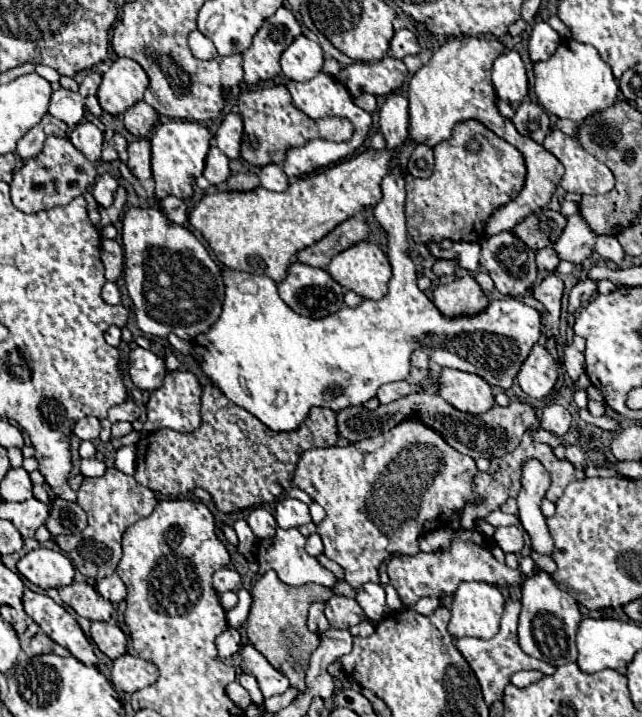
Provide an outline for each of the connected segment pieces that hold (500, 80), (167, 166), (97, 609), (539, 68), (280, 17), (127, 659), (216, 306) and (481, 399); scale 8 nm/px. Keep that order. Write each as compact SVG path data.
M509 50L501 54L493 62L493 86L499 96L499 100L505 100L509 104L519 104L527 98L527 74L521 56L515 50Z
M169 120L161 126L157 126L155 134L151 136L151 170L155 180L155 196L161 200L165 196L177 196L177 198L189 198L193 192L193 182L197 176L201 176L205 168L205 158L211 144L211 132L201 126L199 122L187 122L187 120Z
M73 582L71 586L59 588L61 600L71 606L79 616L89 620L103 620L109 622L115 608L109 600L105 600L91 584L87 582Z
M565 40L549 60L535 64L535 94L547 112L559 118L581 122L593 116L593 112L613 106L619 86L609 64L593 46L577 40Z
M283 6L269 20L265 20L253 38L253 46L241 56L245 84L255 86L259 82L275 80L281 74L281 54L299 34L301 26L297 18Z
M123 654L115 660L111 668L111 682L117 690L133 694L149 684L153 684L159 676L159 670L153 662L147 662L139 656Z
M129 208L123 218L125 284L135 304L137 326L165 338L169 332L193 340L221 314L223 278L205 246L185 226L171 222L159 208Z
M445 368L439 376L439 396L469 414L483 414L495 406L491 386L483 378L451 368Z

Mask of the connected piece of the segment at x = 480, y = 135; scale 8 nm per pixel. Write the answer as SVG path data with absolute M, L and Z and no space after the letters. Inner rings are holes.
M477 120L457 124L451 138L437 144L433 150L435 170L429 178L405 176L407 230L415 242L479 242L485 236L487 218L497 208L515 200L525 186L525 158L515 146L501 140Z

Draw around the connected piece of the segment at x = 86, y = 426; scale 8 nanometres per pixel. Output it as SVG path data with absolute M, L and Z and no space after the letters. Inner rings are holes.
M85 416L81 418L77 424L75 424L75 430L73 430L81 440L95 440L99 438L99 432L101 432L101 422L93 416Z

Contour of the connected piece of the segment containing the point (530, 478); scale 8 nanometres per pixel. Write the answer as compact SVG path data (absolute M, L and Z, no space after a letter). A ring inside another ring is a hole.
M529 460L523 466L523 488L517 496L519 520L531 538L531 548L543 556L553 554L553 536L549 536L549 528L541 512L541 500L549 484L551 478L537 460Z

